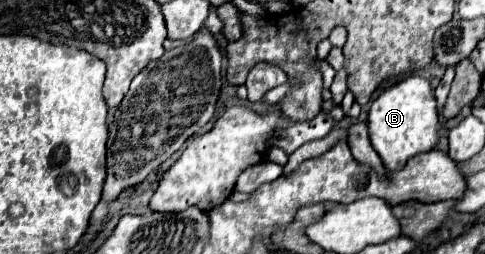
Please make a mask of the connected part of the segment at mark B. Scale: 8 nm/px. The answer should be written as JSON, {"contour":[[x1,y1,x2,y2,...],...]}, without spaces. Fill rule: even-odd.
{"contour":[[408,76,394,84,392,88,384,90,374,102,368,112,368,130,370,140,378,156,382,158,382,164,388,170,400,170,406,166,406,162,416,156,424,154,436,148,440,140,440,118,436,110,436,98,434,90,430,88,428,80,422,76]]}

